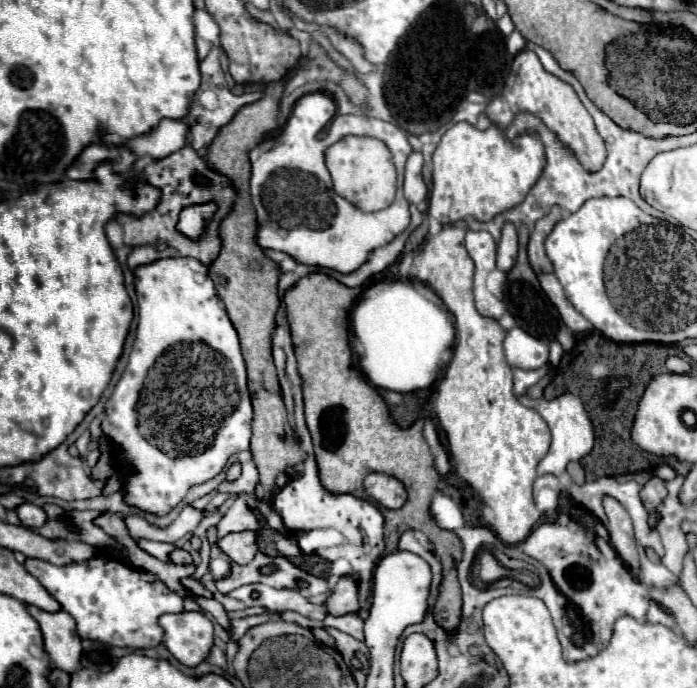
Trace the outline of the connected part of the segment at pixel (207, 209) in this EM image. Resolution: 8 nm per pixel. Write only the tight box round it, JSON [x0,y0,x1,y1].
[176,200,218,242]

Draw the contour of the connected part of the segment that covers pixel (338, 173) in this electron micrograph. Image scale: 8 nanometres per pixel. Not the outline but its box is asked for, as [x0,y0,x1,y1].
[326,134,396,212]

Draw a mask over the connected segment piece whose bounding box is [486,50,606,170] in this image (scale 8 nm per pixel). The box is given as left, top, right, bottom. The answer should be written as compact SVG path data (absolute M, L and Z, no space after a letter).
M532 50L518 52L518 56L512 62L502 94L488 104L486 114L494 124L506 128L518 110L528 110L536 114L552 132L558 134L560 142L564 142L576 154L576 158L582 162L586 170L598 170L604 164L606 146L598 130L594 130L594 120L582 106L578 94L574 94L574 88L568 82L562 82L560 78L554 78L554 74L544 70L542 62L538 62L538 56Z

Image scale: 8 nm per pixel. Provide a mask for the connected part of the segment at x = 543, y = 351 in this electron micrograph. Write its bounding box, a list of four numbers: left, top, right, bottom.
[504,326,548,370]

